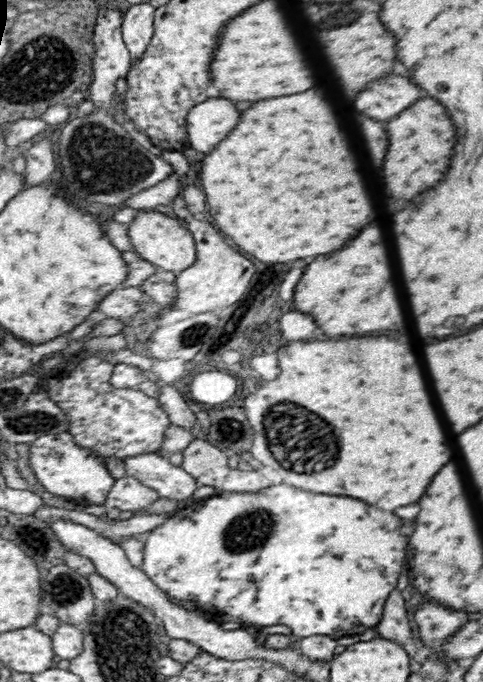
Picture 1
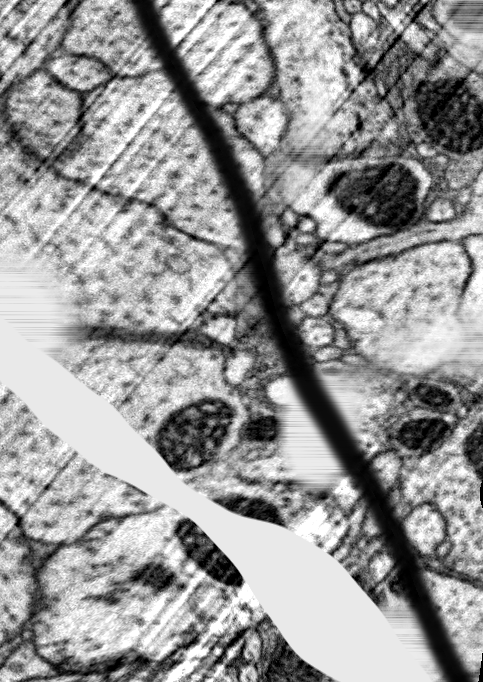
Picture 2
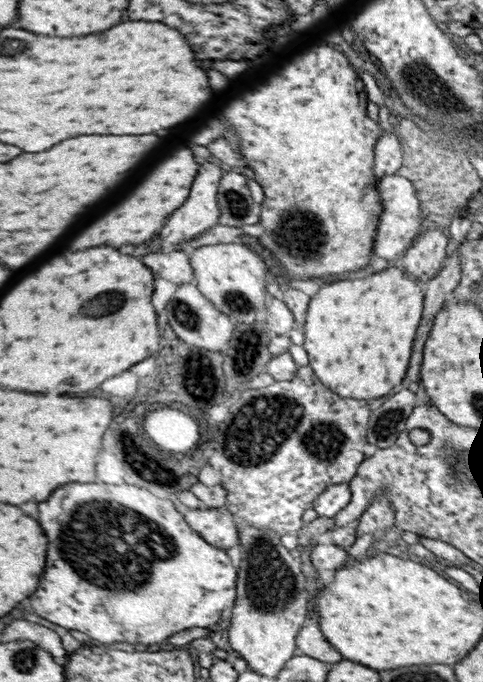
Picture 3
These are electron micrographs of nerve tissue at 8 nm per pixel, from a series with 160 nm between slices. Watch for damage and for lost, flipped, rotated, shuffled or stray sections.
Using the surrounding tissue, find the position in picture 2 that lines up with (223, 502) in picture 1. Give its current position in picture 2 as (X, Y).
(276, 492)

